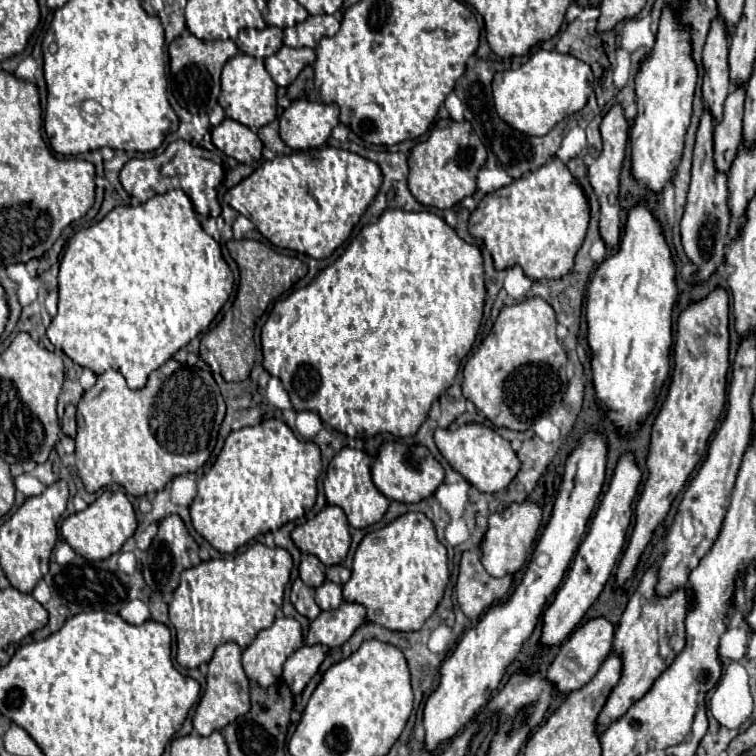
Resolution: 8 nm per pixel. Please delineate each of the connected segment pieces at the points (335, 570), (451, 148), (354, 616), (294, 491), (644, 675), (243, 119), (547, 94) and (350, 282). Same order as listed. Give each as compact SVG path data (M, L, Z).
M334 565L326 569L326 579L340 585L345 584L351 577L351 571L343 565Z
M440 119L430 137L418 143L408 157L410 175L408 189L418 203L438 209L450 209L458 205L464 197L476 193L476 175L486 163L486 149L478 141L472 125L468 121L456 123L452 119Z
M342 603L334 611L322 611L310 623L306 645L324 645L328 649L342 647L364 619L366 609L358 603Z
M278 419L262 421L256 427L244 427L232 431L216 457L210 473L198 481L198 495L190 505L190 517L194 529L220 553L234 553L250 539L268 531L280 529L288 521L302 519L316 503L318 475L322 471L320 449L312 441L300 441L292 429Z
M652 565L634 595L630 597L626 611L618 623L618 629L614 633L614 651L622 655L624 659L624 669L618 685L612 689L600 717L598 717L598 727L600 733L616 719L620 719L632 703L642 699L658 675L670 667L674 657L684 649L684 617L686 617L686 593L684 587L672 591L670 595L658 595L656 593L656 583L658 583L658 565Z
M238 53L232 57L222 71L222 97L226 99L226 115L250 129L260 129L276 119L276 83L264 69L264 61Z
M536 51L528 63L524 63L516 71L502 71L494 75L492 93L494 93L494 107L498 117L508 123L510 127L540 137L554 129L564 117L580 111L590 93L590 83L594 75L590 67L578 61L572 55L562 55L558 51Z
M386 209L384 215L372 225L362 227L358 237L346 247L346 251L326 267L314 283L304 289L290 293L284 301L278 301L272 307L268 321L262 327L262 355L264 355L264 369L278 377L290 395L294 411L314 411L320 419L332 425L336 431L348 437L374 437L378 433L390 433L394 437L412 437L428 417L432 403L454 383L454 377L462 365L462 359L468 355L480 323L482 323L482 307L484 307L484 269L482 269L482 255L476 245L468 245L462 241L456 231L438 215L430 211L420 213L406 213L400 209Z

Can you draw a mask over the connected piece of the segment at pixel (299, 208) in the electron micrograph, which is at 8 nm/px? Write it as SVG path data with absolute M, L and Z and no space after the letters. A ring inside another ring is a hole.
M322 147L264 161L250 177L226 193L226 201L232 209L248 217L272 245L310 255L314 259L326 259L350 237L354 225L360 221L366 207L374 201L380 185L382 171L374 161L338 147Z

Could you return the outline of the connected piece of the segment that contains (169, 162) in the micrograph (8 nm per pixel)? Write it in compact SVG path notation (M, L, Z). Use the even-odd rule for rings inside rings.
M174 141L162 155L144 157L144 159L130 159L120 171L122 187L136 197L140 203L148 201L154 195L162 195L172 189L182 189L190 199L196 213L202 217L218 217L221 206L217 199L217 189L225 177L222 159L216 153L210 153L202 147L192 147L186 141Z

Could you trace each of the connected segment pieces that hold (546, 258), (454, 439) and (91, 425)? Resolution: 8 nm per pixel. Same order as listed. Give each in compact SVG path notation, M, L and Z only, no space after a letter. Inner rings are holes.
M554 157L542 169L484 195L470 215L468 231L474 239L484 241L494 259L494 269L522 267L532 281L562 279L574 267L574 257L586 237L588 217L584 191L568 167Z
M468 423L454 431L436 429L434 441L436 441L436 447L440 449L442 457L450 463L450 467L456 473L460 473L470 485L474 485L480 493L504 491L520 469L520 461L518 461L516 453L512 451L510 443L506 439L502 439L494 429L484 427L484 425Z
M174 359L166 365L150 373L148 383L144 389L134 391L126 385L126 379L110 369L98 375L96 385L86 391L78 403L76 421L78 421L78 435L76 435L76 469L88 493L96 493L100 487L108 483L118 483L126 489L128 495L142 497L146 493L156 493L166 487L178 475L194 473L202 467L212 449L216 445L218 427L224 419L226 405L220 395L220 389L210 371L200 367L188 367Z

